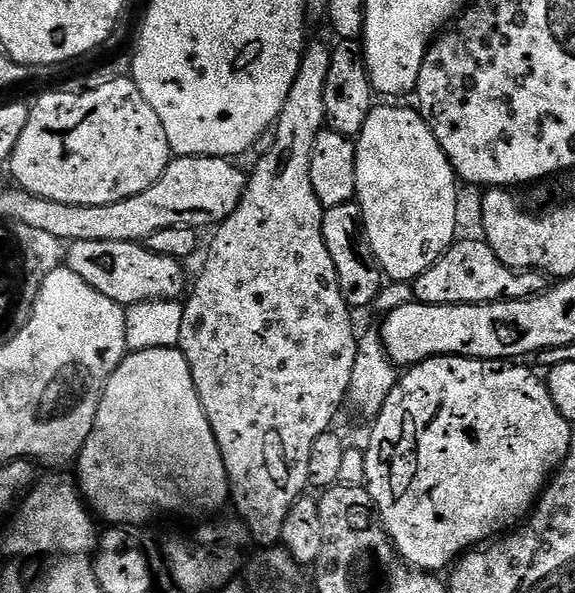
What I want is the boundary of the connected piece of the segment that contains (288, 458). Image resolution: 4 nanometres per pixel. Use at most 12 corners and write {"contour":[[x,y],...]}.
{"contour":[[331,45],[214,241],[178,343],[262,546],[359,333],[312,190]]}

